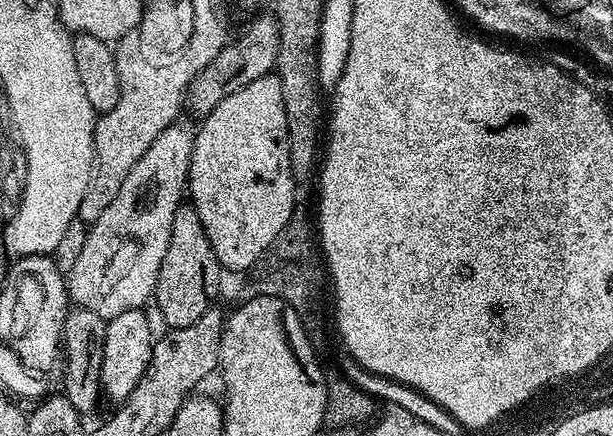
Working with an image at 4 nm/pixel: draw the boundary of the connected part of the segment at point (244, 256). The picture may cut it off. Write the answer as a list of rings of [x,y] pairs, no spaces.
[[[270,73],[251,81],[251,85],[243,85],[243,89],[239,89],[235,93],[225,95],[223,101],[219,101],[219,105],[215,105],[215,109],[211,109],[211,113],[204,116],[200,123],[201,128],[198,126],[193,136],[187,195],[195,213],[199,213],[199,221],[203,221],[207,241],[211,241],[211,249],[217,255],[222,268],[226,272],[244,273],[248,263],[253,263],[253,259],[257,259],[257,251],[261,251],[261,247],[265,247],[265,243],[269,243],[269,239],[273,239],[273,235],[277,235],[277,227],[281,227],[281,223],[285,223],[285,215],[289,215],[289,174],[291,173],[291,165],[289,164],[289,138],[287,137],[287,109],[283,109],[283,85],[279,81],[279,77],[275,73]]]

